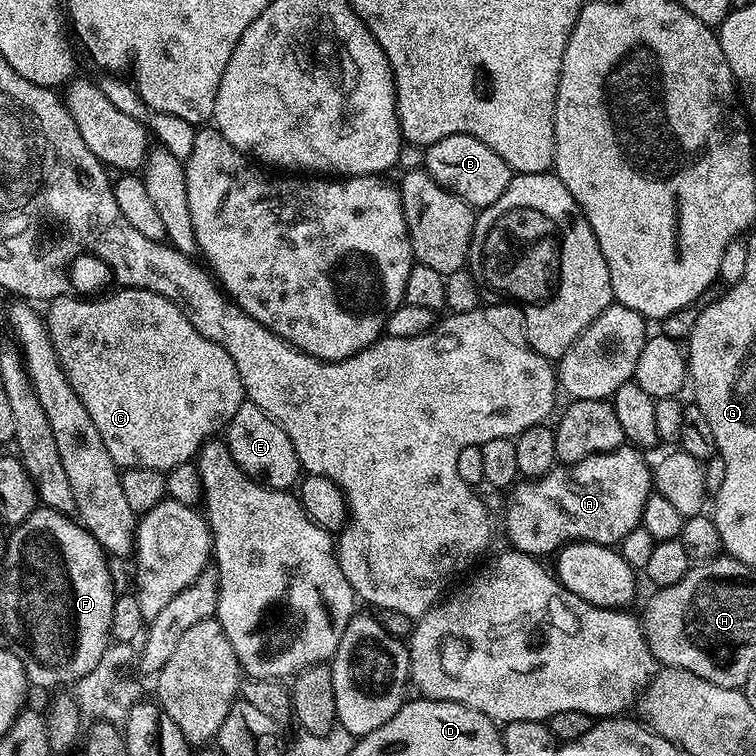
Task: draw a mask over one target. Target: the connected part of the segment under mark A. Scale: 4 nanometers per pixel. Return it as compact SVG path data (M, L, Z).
M621 446L610 450L609 452L599 452L593 456L582 458L576 464L561 463L559 466L551 468L545 476L538 476L535 478L525 479L523 482L517 483L515 487L507 493L508 505L504 508L504 528L508 531L508 540L513 549L518 552L525 552L527 556L534 556L537 558L551 557L553 554L560 551L566 544L574 544L577 540L582 542L590 542L591 544L607 544L609 546L619 545L620 540L635 528L641 527L644 516L644 511L648 508L648 495L651 497L654 492L654 485L652 482L652 468L650 464L644 461L645 453L635 446Z

